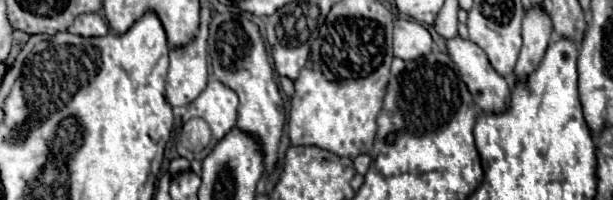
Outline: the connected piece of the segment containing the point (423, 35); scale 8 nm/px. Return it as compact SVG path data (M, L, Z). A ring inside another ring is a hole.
M407 18L395 20L393 52L397 58L409 62L413 58L429 54L431 46L433 46L431 34L423 24L419 24L415 20L407 20Z

